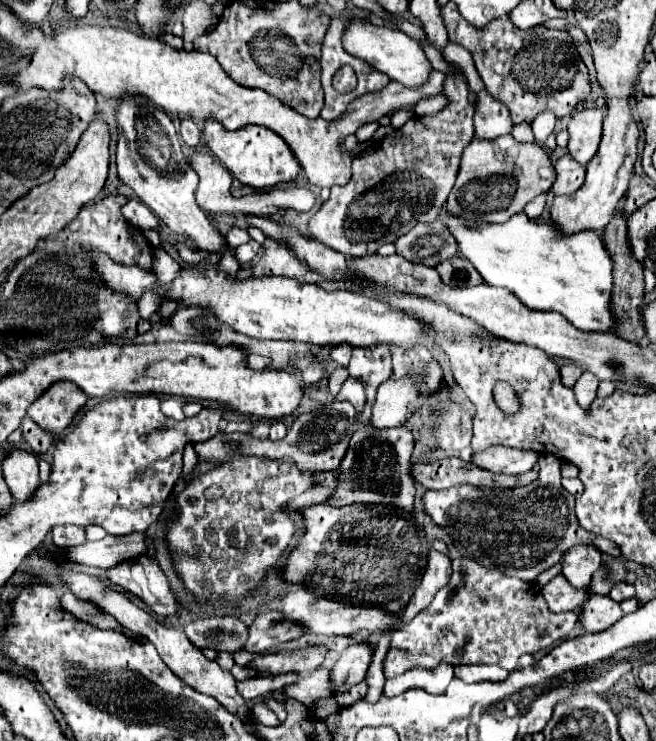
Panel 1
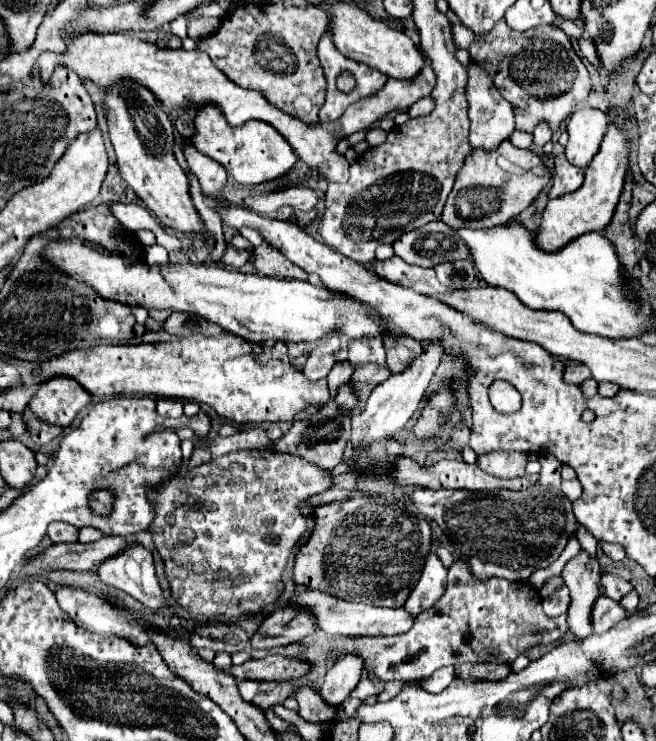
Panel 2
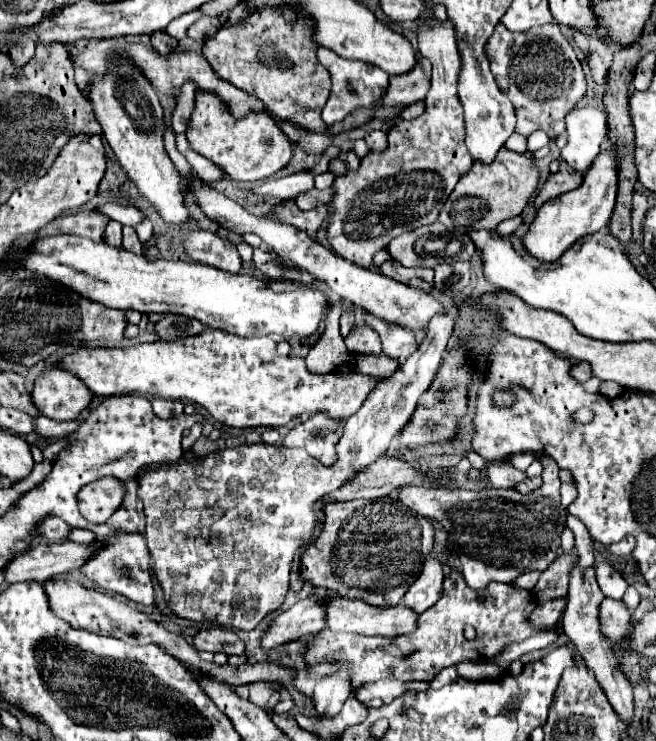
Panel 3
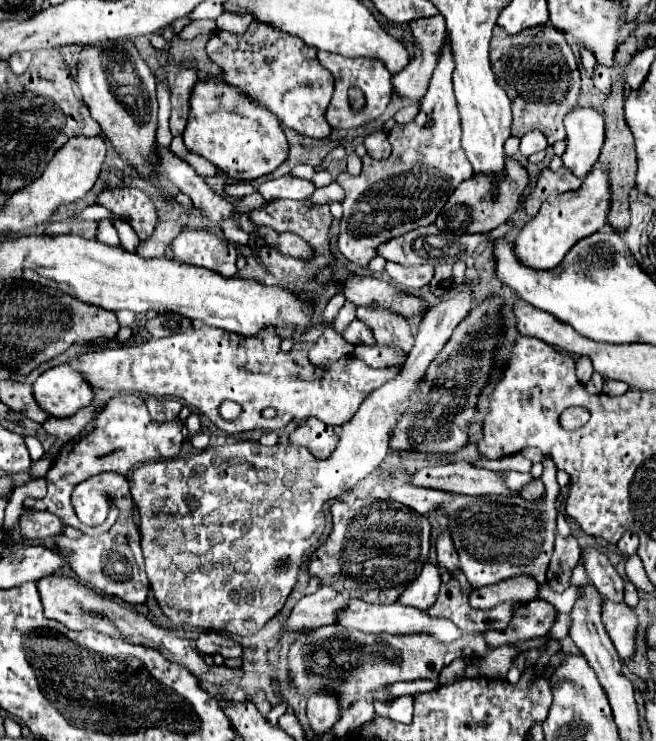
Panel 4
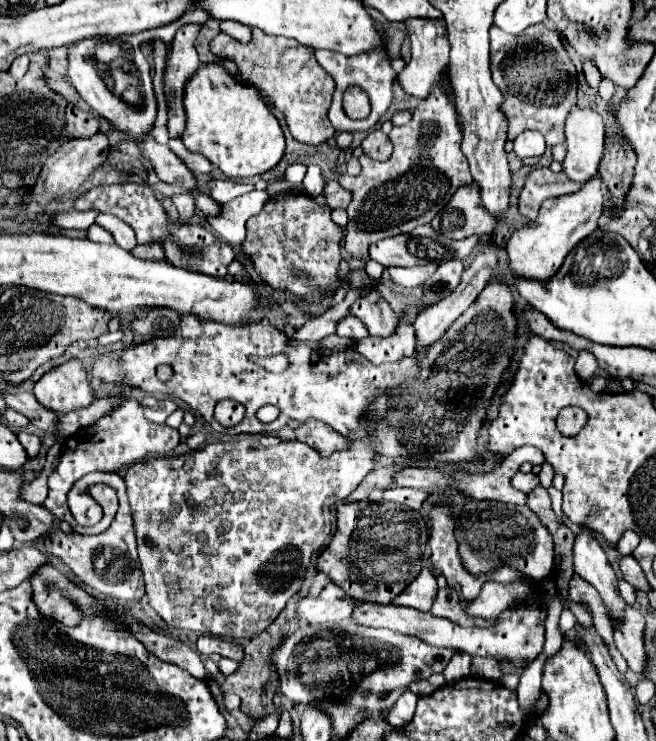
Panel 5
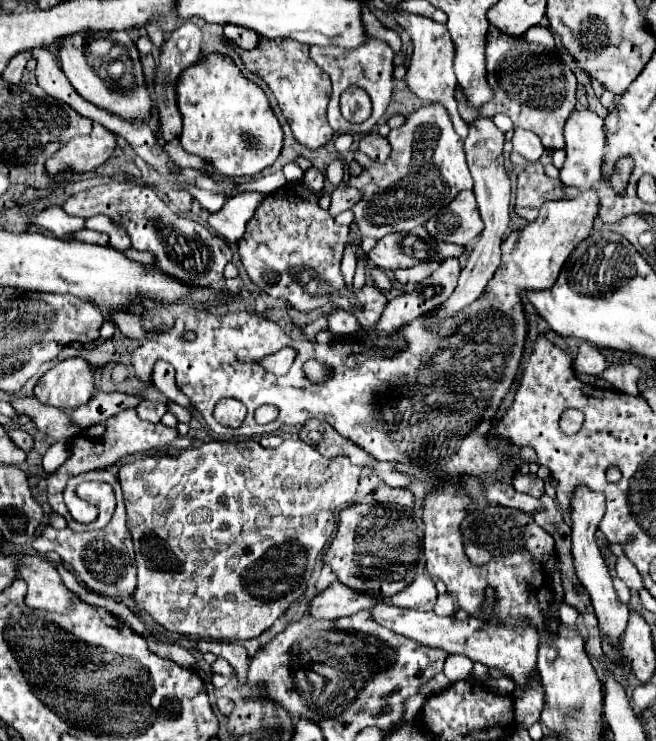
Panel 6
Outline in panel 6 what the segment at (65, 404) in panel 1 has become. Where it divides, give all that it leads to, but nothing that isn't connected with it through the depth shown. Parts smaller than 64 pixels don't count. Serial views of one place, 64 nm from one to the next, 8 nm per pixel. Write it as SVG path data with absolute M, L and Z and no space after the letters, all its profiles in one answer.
M68 358L48 370L36 384L34 396L56 408L78 408L94 394L94 370L84 358Z

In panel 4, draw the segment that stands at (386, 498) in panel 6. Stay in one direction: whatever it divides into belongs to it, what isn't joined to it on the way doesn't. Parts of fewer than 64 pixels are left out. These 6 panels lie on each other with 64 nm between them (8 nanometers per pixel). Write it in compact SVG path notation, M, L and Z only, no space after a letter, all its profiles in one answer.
M544 458L542 482L546 486L546 496L542 502L528 502L520 496L504 498L504 496L454 496L440 490L420 488L420 486L400 486L394 488L390 500L396 501L418 514L426 514L428 510L442 506L450 514L450 532L460 556L460 568L466 574L472 588L488 586L500 580L508 580L512 576L528 574L538 584L546 584L546 570L550 564L550 556L554 550L554 534L556 534L556 508L554 500L560 492L556 482L556 466L550 458Z

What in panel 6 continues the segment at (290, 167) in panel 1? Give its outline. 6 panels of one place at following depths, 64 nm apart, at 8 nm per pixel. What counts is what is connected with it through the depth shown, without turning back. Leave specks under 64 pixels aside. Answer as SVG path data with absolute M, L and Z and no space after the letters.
M212 52L186 68L186 72L182 72L176 80L176 104L182 114L182 148L190 154L210 160L222 176L254 176L278 158L282 148L282 128L268 102L268 96L256 82L248 80L240 72L230 56Z

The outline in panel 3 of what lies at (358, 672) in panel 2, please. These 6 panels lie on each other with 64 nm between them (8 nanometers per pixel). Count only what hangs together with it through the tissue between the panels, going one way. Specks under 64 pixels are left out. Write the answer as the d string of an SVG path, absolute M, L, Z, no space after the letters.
M340 670L328 678L318 680L312 694L316 718L318 720L336 718L348 696L350 696L350 680L346 670Z

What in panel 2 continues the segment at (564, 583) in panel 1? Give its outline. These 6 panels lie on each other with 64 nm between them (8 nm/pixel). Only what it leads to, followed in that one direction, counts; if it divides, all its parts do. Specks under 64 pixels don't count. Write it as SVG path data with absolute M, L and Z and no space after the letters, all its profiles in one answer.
M562 586L556 594L552 594L548 600L546 600L546 606L544 606L544 612L548 618L556 618L560 614L566 612L570 604L570 594L568 594L568 588Z

